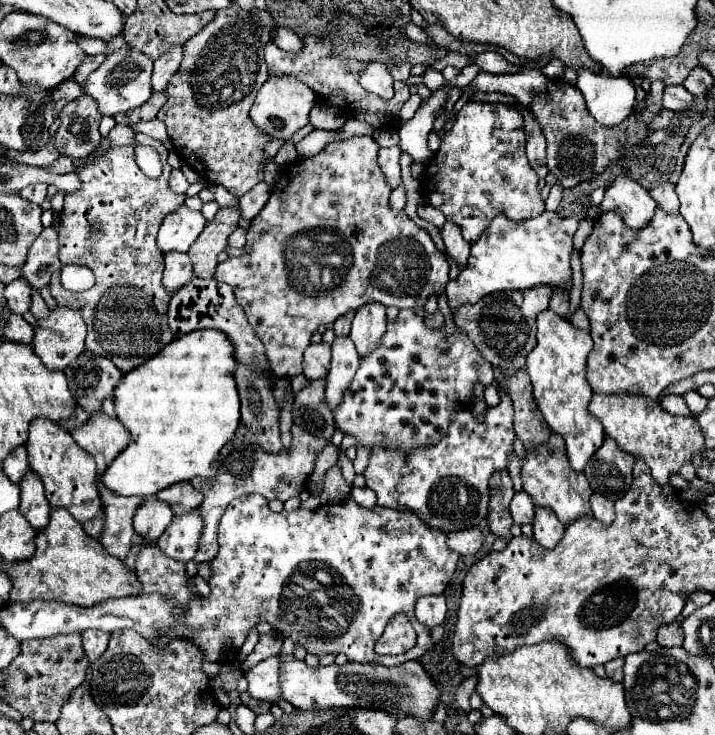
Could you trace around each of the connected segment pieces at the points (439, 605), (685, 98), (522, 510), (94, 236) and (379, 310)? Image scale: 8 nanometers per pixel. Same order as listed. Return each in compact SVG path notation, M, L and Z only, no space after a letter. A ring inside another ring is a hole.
M444 595L422 597L416 603L416 617L418 617L420 623L424 623L430 629L440 625L446 619L446 599L444 599Z
M666 87L662 101L664 101L664 109L672 109L672 111L686 111L694 107L694 95L684 87Z
M516 493L512 503L510 503L510 513L512 513L512 519L514 523L518 525L524 525L524 523L532 523L534 519L534 501L528 497L528 493Z
M136 135L132 145L124 147L110 147L100 159L92 165L84 167L78 175L82 181L82 189L74 195L66 195L64 209L60 213L60 263L62 265L86 265L96 275L96 285L84 293L72 293L60 285L60 271L52 273L50 293L58 305L74 305L82 313L82 319L88 325L86 335L86 349L90 353L102 355L112 359L112 363L128 373L138 365L146 363L150 357L160 353L174 337L166 321L166 311L170 303L170 295L162 287L162 271L164 271L164 257L156 247L156 233L168 213L178 209L184 203L184 195L178 195L168 189L168 177L172 167L168 165L168 149L146 135ZM144 143L154 147L162 157L162 175L158 179L146 177L140 167L136 165L134 145Z
M370 303L356 311L350 339L354 341L360 357L366 357L366 353L372 353L380 345L380 339L384 333L386 333L386 307L384 305Z

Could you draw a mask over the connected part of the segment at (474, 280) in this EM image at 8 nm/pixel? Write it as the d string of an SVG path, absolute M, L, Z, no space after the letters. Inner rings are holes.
M544 211L524 223L510 221L504 215L494 217L486 233L482 233L482 237L472 243L466 269L462 269L458 279L450 281L446 287L450 309L456 311L464 303L478 303L484 295L494 291L532 289L538 285L550 285L552 289L568 291L572 283L570 257L576 251L572 237L578 229L580 219L584 217L586 211L568 217L558 217L558 213Z

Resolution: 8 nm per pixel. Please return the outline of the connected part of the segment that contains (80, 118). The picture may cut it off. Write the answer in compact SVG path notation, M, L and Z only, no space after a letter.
M82 95L70 101L60 113L60 129L54 135L54 147L60 155L70 159L86 159L100 145L100 123L102 115L94 99Z

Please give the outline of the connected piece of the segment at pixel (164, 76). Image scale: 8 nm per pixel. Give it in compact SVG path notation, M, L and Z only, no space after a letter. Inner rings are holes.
M174 47L154 61L152 91L164 91L166 89L170 77L178 71L180 61L182 61L182 47Z

